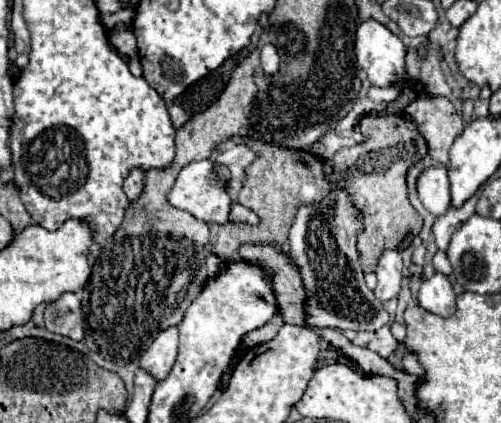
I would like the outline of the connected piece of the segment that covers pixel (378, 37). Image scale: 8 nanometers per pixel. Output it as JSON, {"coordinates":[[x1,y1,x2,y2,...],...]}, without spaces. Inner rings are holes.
{"coordinates":[[369,18,357,28,355,56,373,86,391,86,407,78,405,44,383,24]]}

